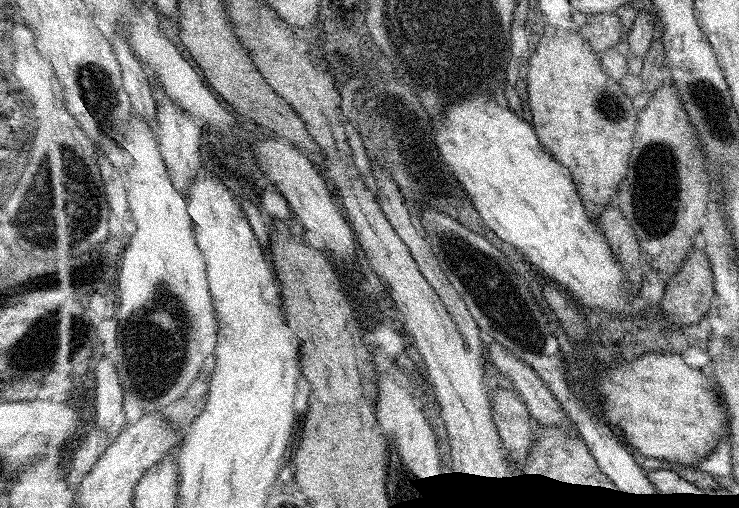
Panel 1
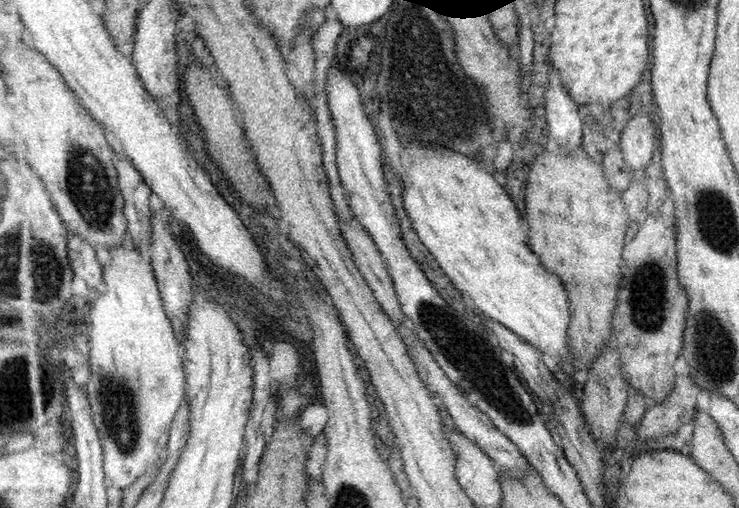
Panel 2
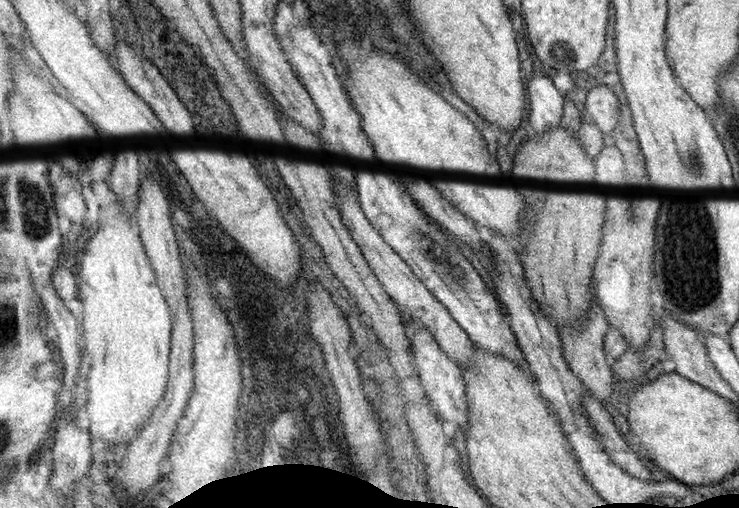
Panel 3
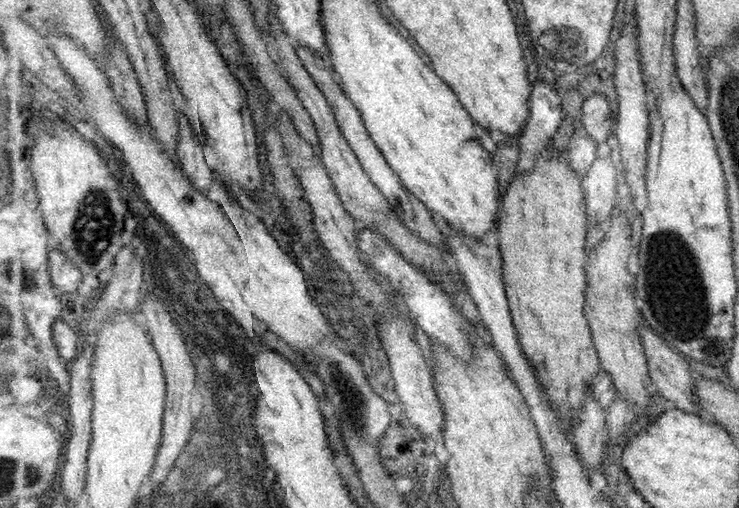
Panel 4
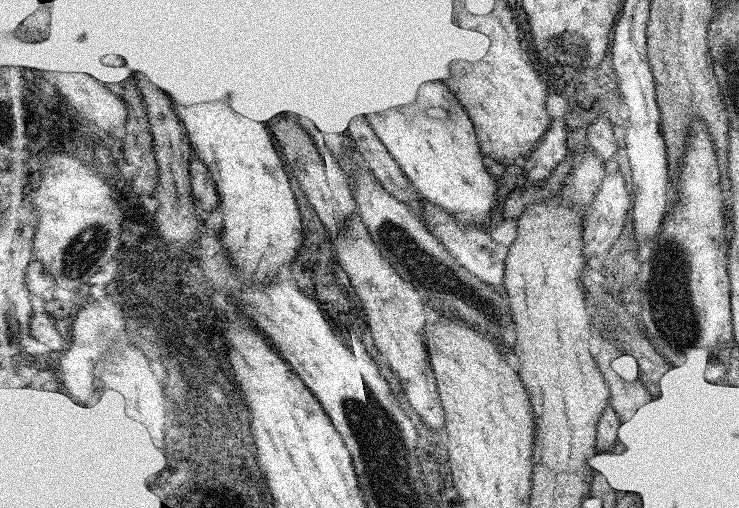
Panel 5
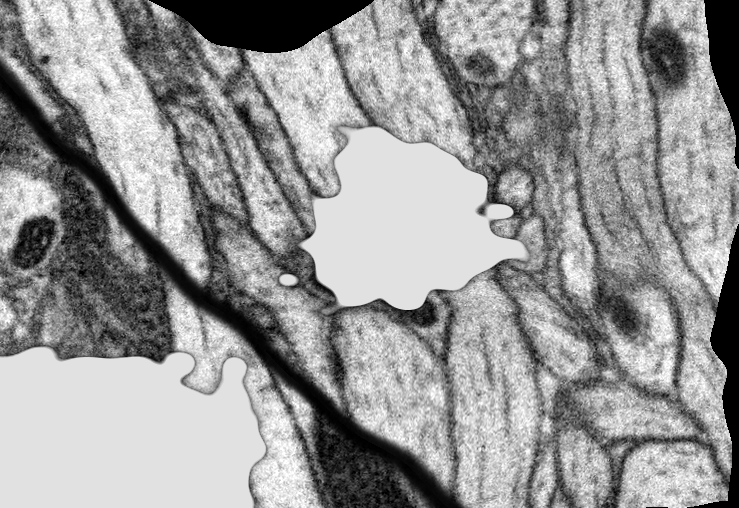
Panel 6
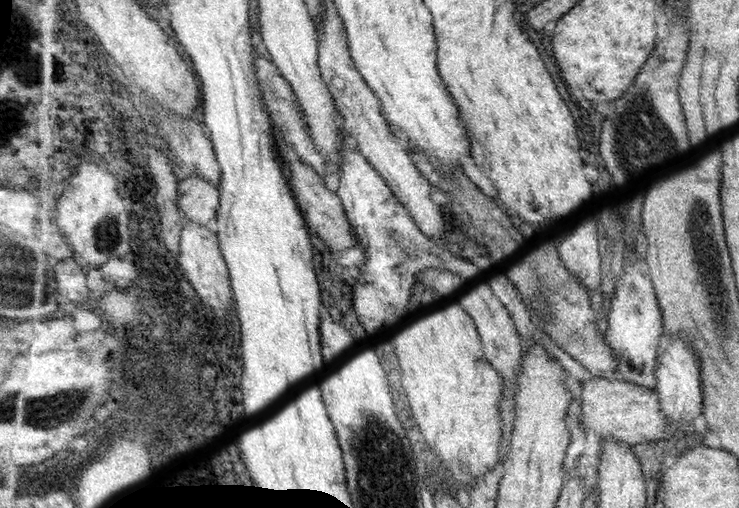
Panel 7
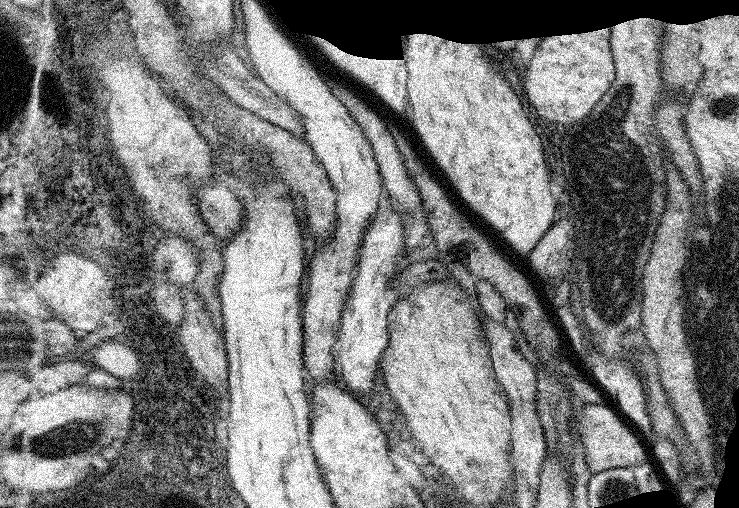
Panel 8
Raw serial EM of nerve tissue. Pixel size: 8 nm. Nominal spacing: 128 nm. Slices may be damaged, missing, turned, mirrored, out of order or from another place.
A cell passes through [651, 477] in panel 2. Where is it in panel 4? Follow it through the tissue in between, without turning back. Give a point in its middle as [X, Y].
[690, 470]

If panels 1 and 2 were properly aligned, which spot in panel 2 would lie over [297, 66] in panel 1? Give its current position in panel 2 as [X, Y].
[290, 128]

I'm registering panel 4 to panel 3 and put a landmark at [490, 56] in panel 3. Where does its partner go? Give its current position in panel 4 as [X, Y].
[484, 41]

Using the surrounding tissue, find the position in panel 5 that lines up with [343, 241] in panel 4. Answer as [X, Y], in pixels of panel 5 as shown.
[359, 250]

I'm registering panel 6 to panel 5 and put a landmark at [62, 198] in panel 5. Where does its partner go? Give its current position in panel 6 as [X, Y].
[11, 170]

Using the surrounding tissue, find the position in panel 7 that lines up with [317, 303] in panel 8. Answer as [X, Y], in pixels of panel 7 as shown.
[325, 269]

